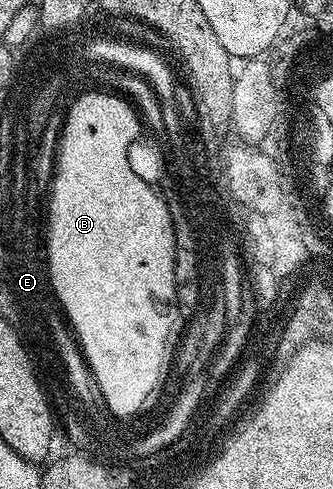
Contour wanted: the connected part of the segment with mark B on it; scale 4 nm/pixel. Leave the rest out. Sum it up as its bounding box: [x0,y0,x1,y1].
[46,90,184,410]

